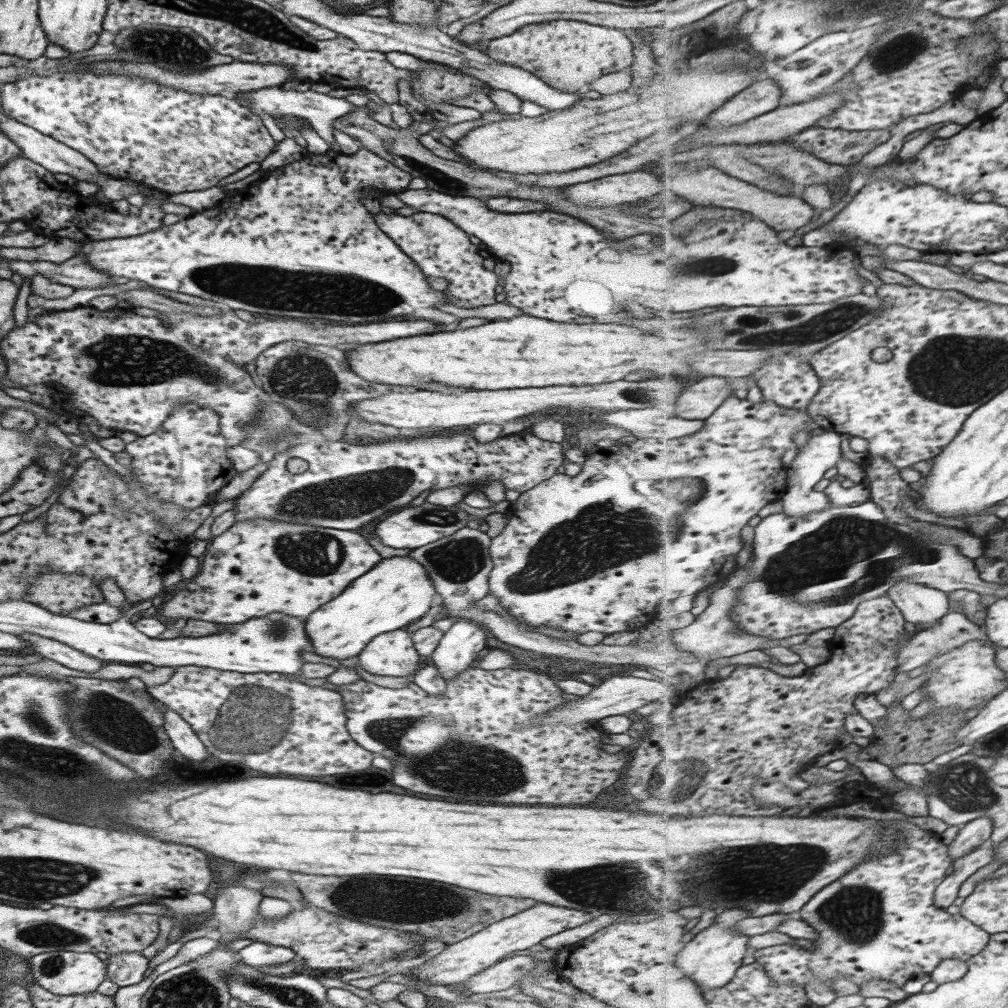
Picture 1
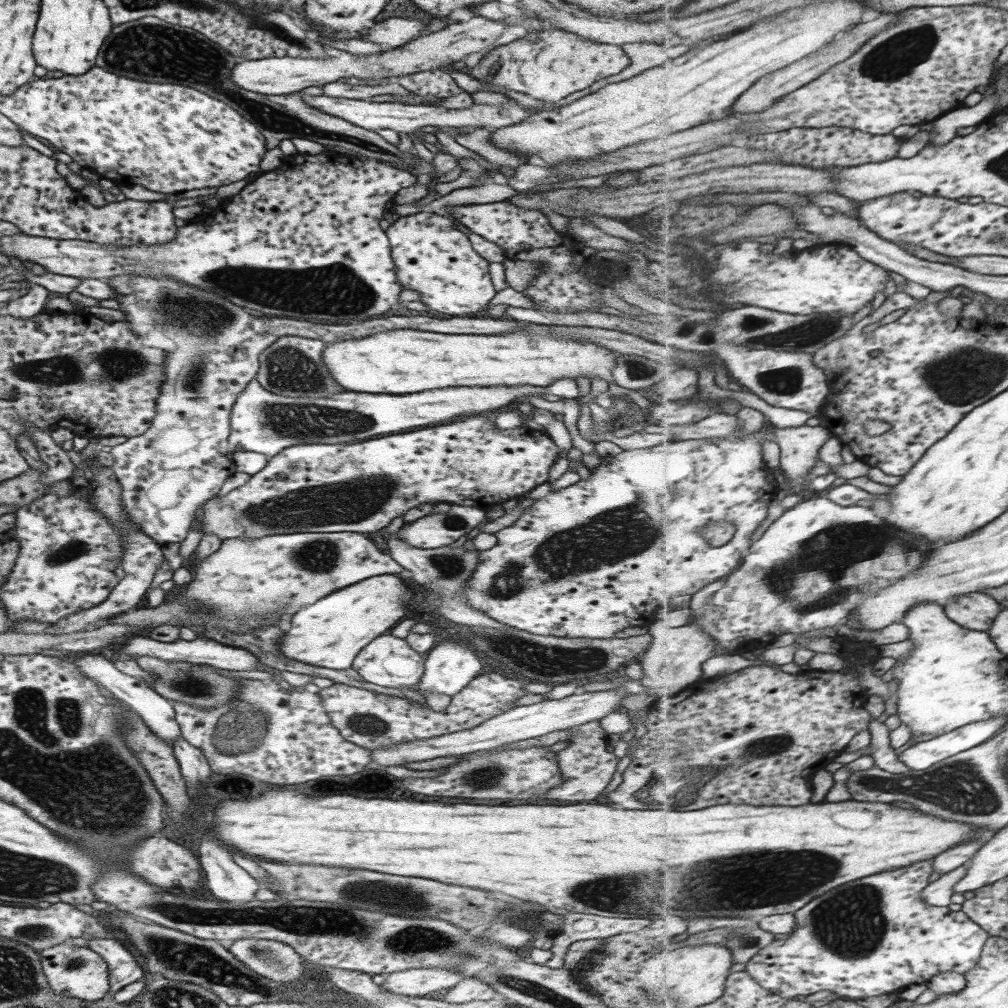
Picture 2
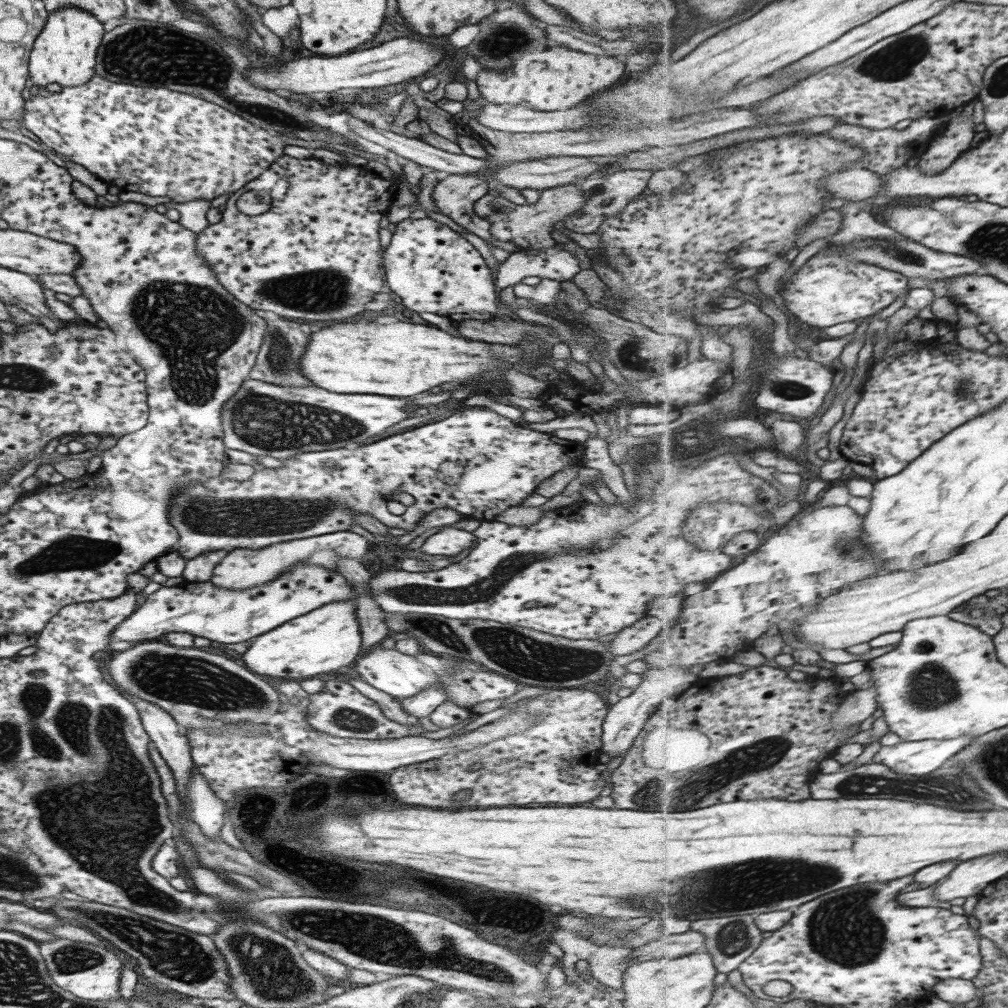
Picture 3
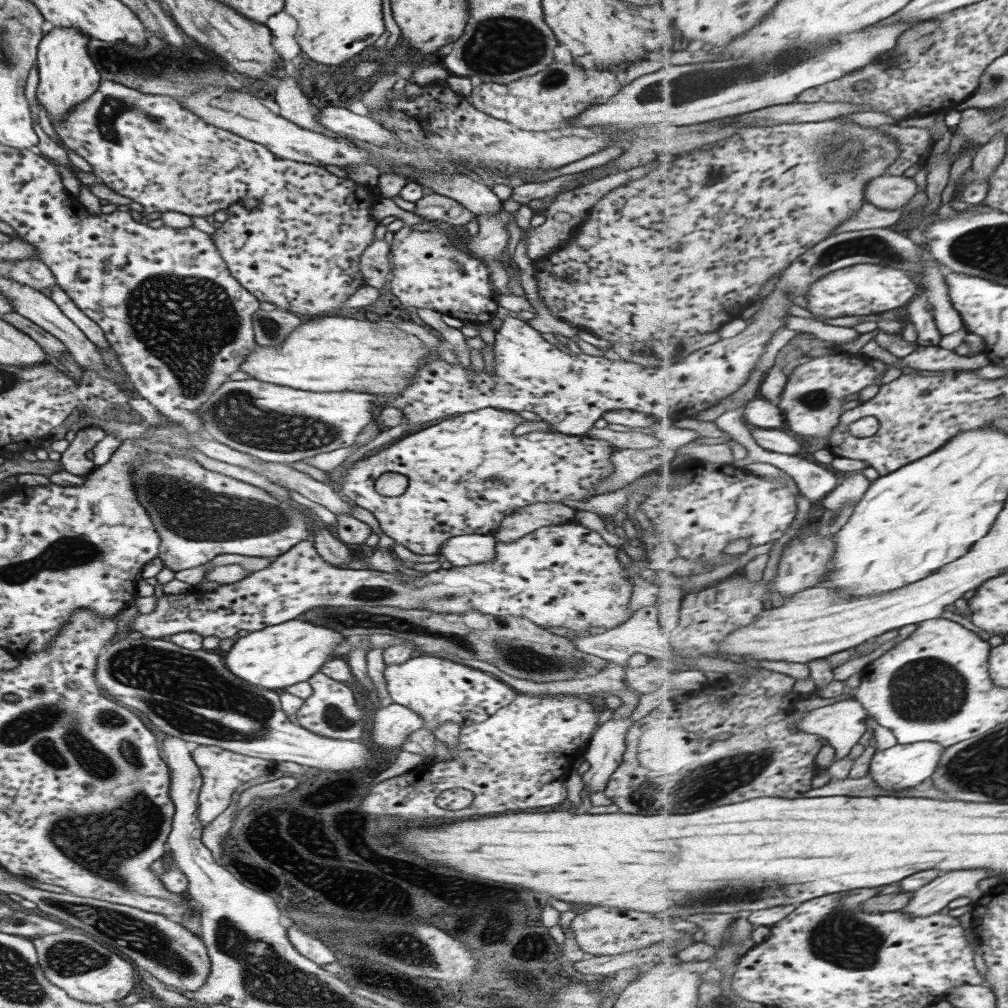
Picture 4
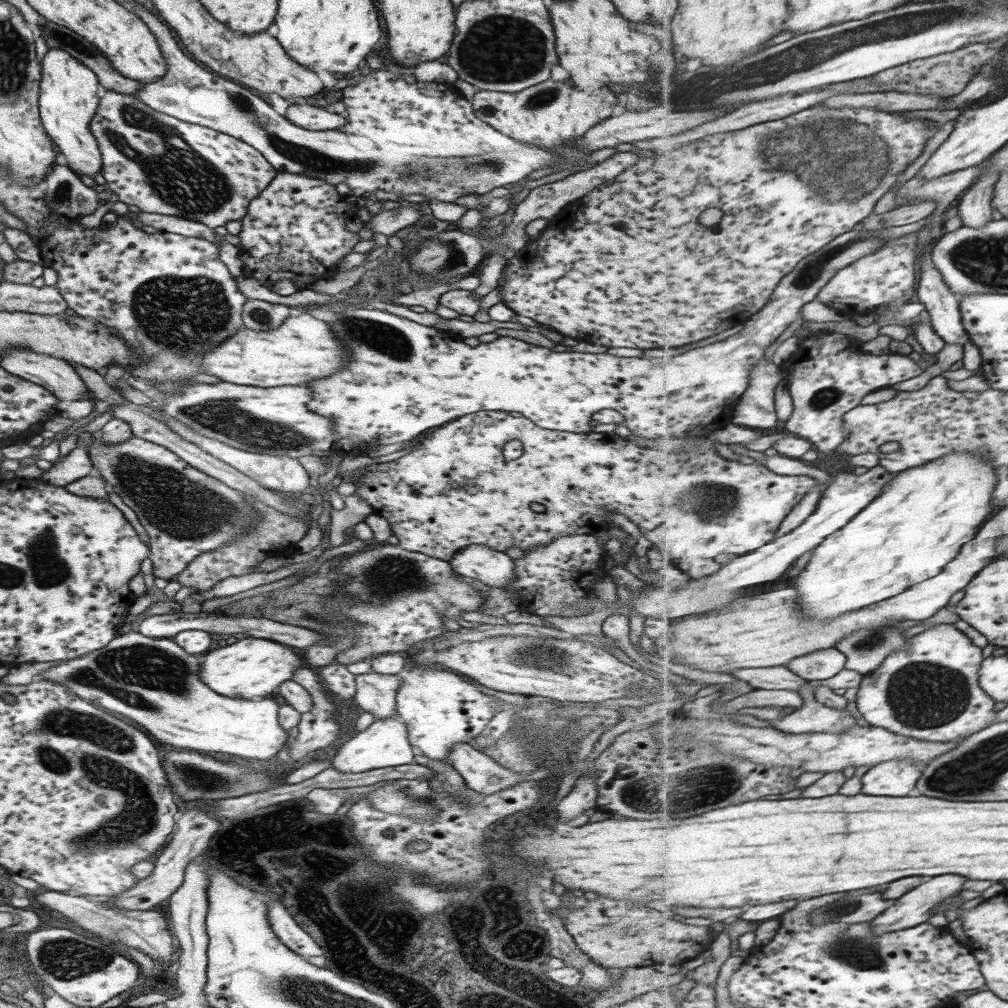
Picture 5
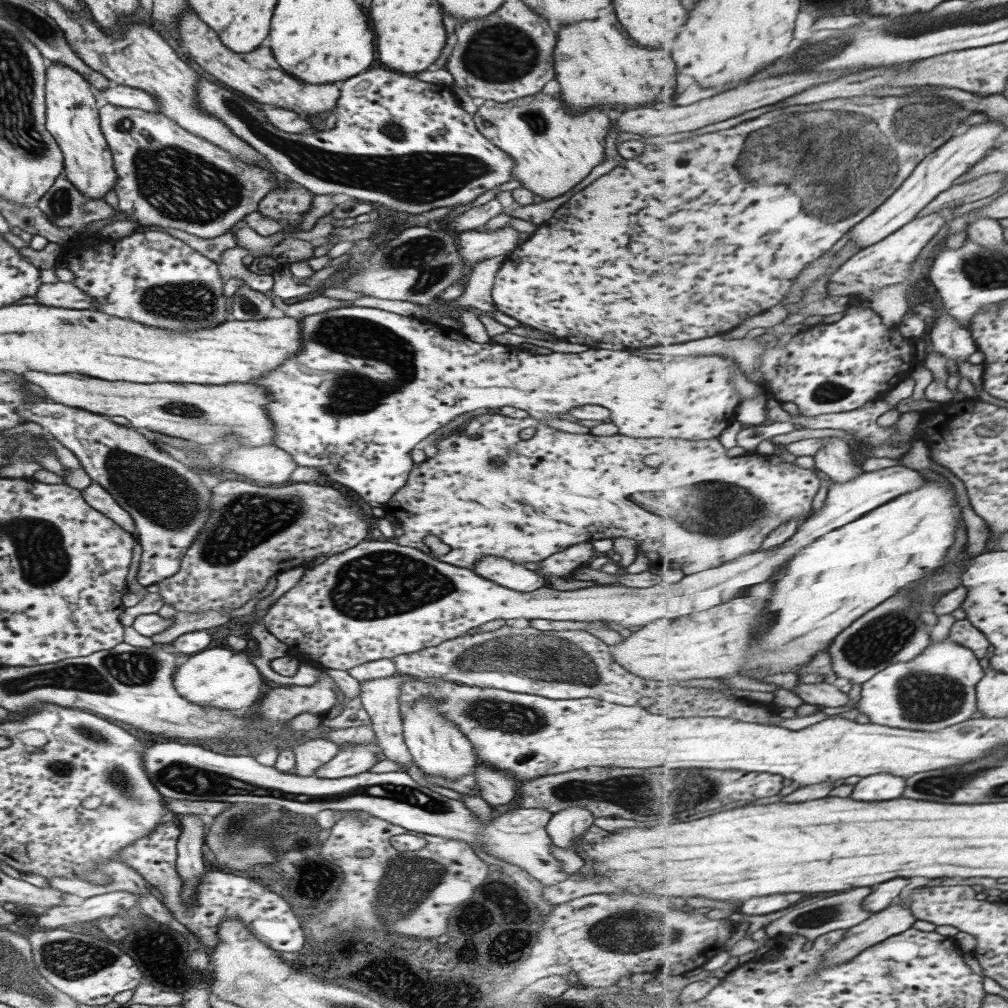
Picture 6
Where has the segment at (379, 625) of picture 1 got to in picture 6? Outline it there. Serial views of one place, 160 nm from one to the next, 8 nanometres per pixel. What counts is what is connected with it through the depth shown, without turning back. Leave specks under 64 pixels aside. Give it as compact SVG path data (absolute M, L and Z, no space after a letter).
M212 647L189 655L172 676L175 692L197 706L241 712L259 701L267 691L258 668L252 664L254 652Z

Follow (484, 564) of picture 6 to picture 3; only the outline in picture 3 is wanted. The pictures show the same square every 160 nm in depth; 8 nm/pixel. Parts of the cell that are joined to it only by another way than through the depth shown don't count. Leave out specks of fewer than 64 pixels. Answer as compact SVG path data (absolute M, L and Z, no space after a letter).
M445 525L426 538L419 551L423 554L429 554L429 556L444 554L449 557L455 556L461 550L475 544L477 544L477 540L470 532L457 529L453 525Z

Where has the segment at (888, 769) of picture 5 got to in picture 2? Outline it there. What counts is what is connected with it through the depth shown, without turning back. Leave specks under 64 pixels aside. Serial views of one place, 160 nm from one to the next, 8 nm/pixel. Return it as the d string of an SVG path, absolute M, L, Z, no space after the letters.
M1007 717L969 724L943 736L911 745L899 754L899 760L910 770L931 769L960 752L992 740L1006 723Z

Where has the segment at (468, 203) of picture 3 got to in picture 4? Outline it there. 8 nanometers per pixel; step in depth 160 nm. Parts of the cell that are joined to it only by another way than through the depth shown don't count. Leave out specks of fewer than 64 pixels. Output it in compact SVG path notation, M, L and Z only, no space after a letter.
M430 191L414 203L415 209L411 213L425 221L442 221L447 225L465 227L474 217L469 210L452 198Z

